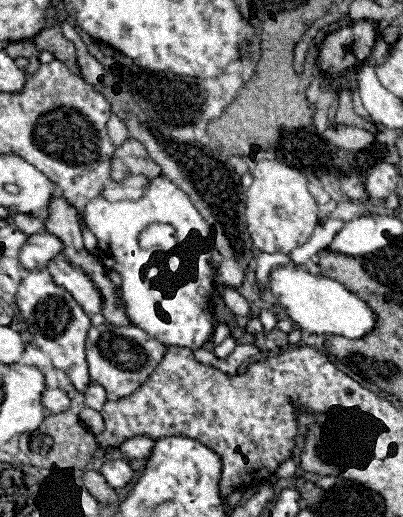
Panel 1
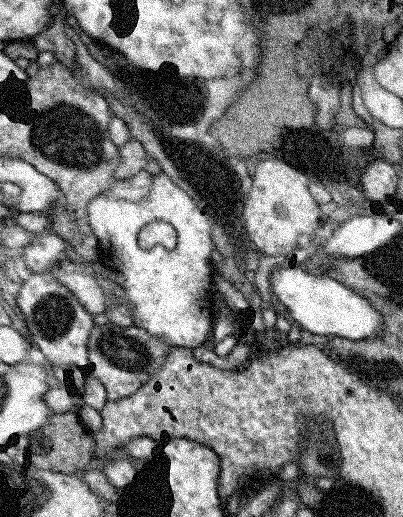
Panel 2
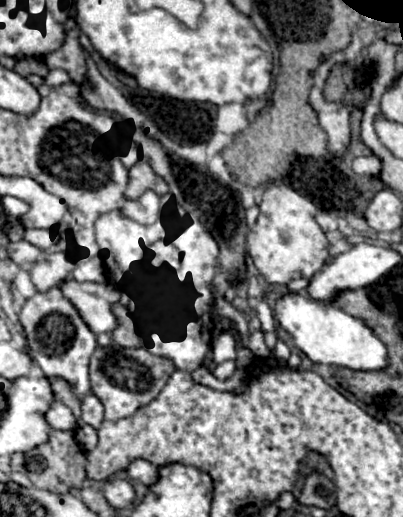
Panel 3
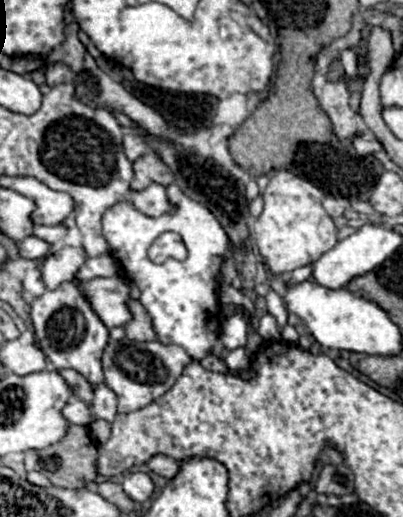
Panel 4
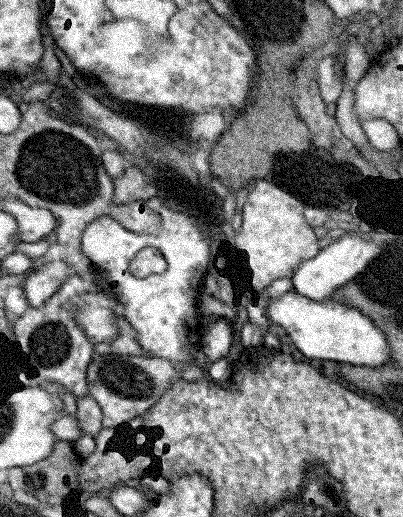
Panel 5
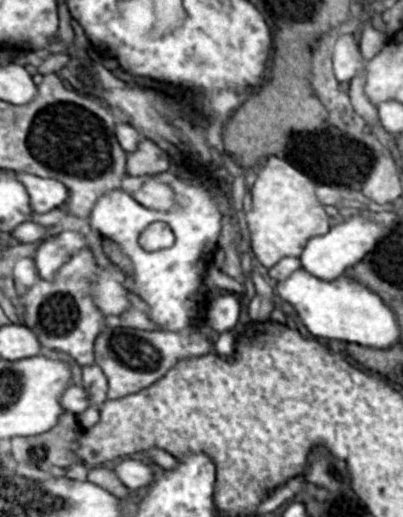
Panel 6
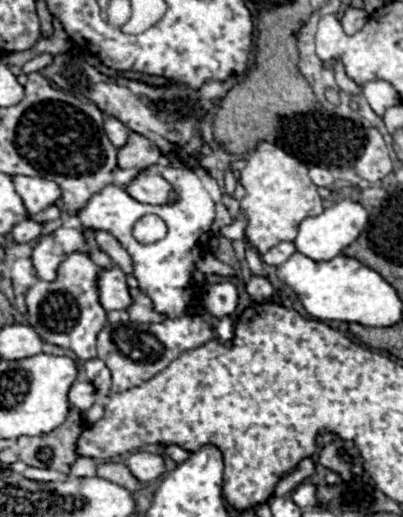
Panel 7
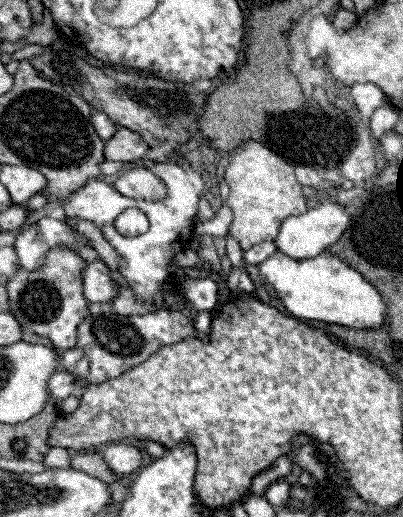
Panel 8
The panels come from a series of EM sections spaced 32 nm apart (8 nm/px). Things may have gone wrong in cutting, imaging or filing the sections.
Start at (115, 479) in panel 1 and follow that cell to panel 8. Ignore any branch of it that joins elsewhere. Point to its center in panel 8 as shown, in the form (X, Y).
(124, 459)

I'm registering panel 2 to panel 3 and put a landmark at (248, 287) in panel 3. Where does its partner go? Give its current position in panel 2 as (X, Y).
(245, 262)

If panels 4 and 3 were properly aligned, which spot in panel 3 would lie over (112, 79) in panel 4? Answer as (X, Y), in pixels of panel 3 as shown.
(113, 86)

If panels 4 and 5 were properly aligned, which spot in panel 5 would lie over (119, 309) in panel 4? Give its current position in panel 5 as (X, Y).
(101, 324)

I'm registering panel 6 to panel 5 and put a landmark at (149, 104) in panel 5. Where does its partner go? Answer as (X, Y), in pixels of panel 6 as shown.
(163, 78)

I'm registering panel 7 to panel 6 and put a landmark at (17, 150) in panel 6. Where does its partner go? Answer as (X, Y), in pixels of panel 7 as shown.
(5, 151)

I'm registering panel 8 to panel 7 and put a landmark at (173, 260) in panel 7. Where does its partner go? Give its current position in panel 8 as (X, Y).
(154, 254)

